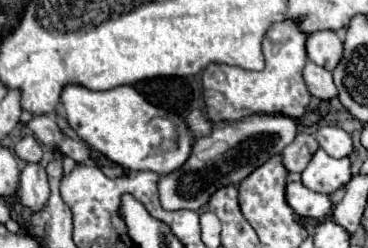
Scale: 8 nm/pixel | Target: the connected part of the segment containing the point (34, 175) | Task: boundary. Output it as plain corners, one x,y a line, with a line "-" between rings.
26,163
26,167
20,173
20,185
18,185
20,203
24,207
30,207
32,211
40,211
50,197
48,189
48,175
46,169
40,163

